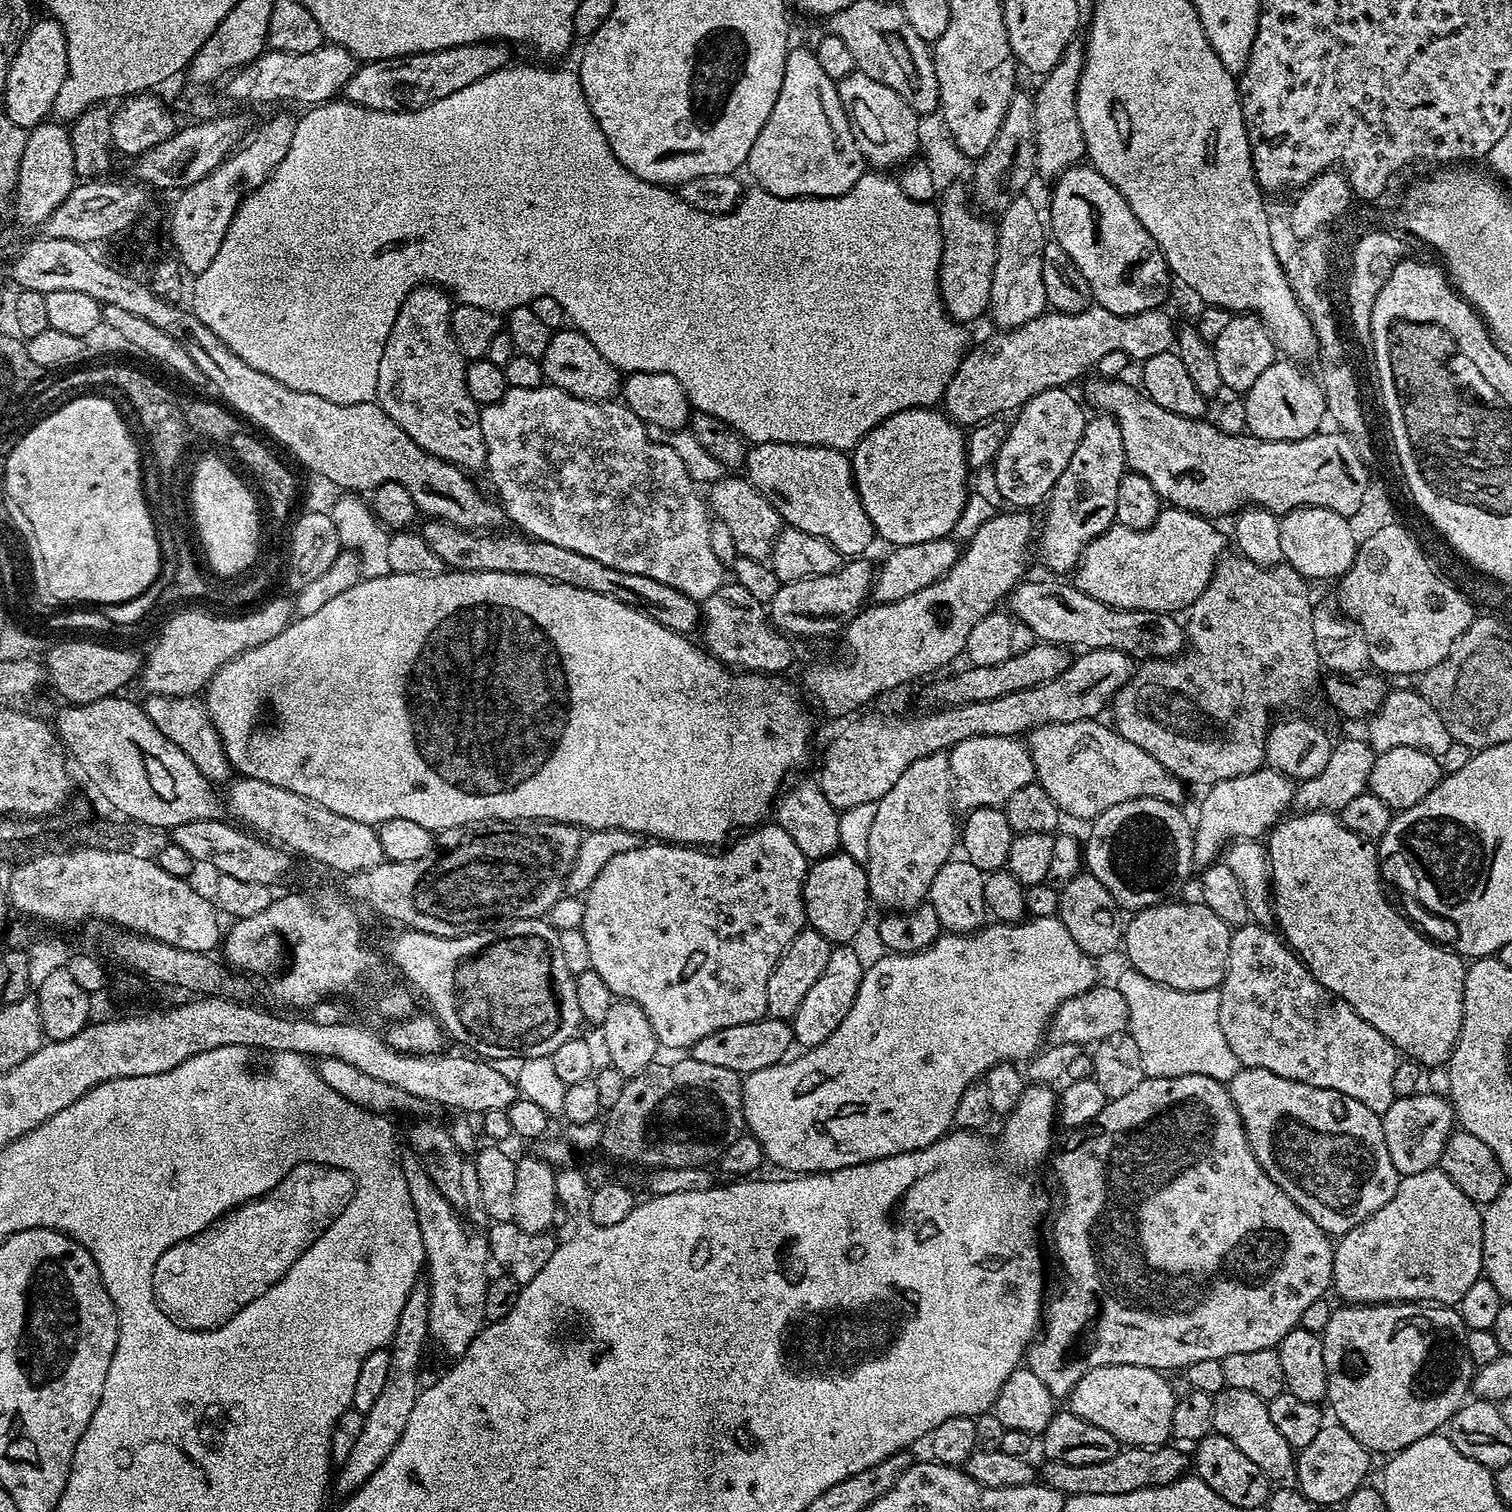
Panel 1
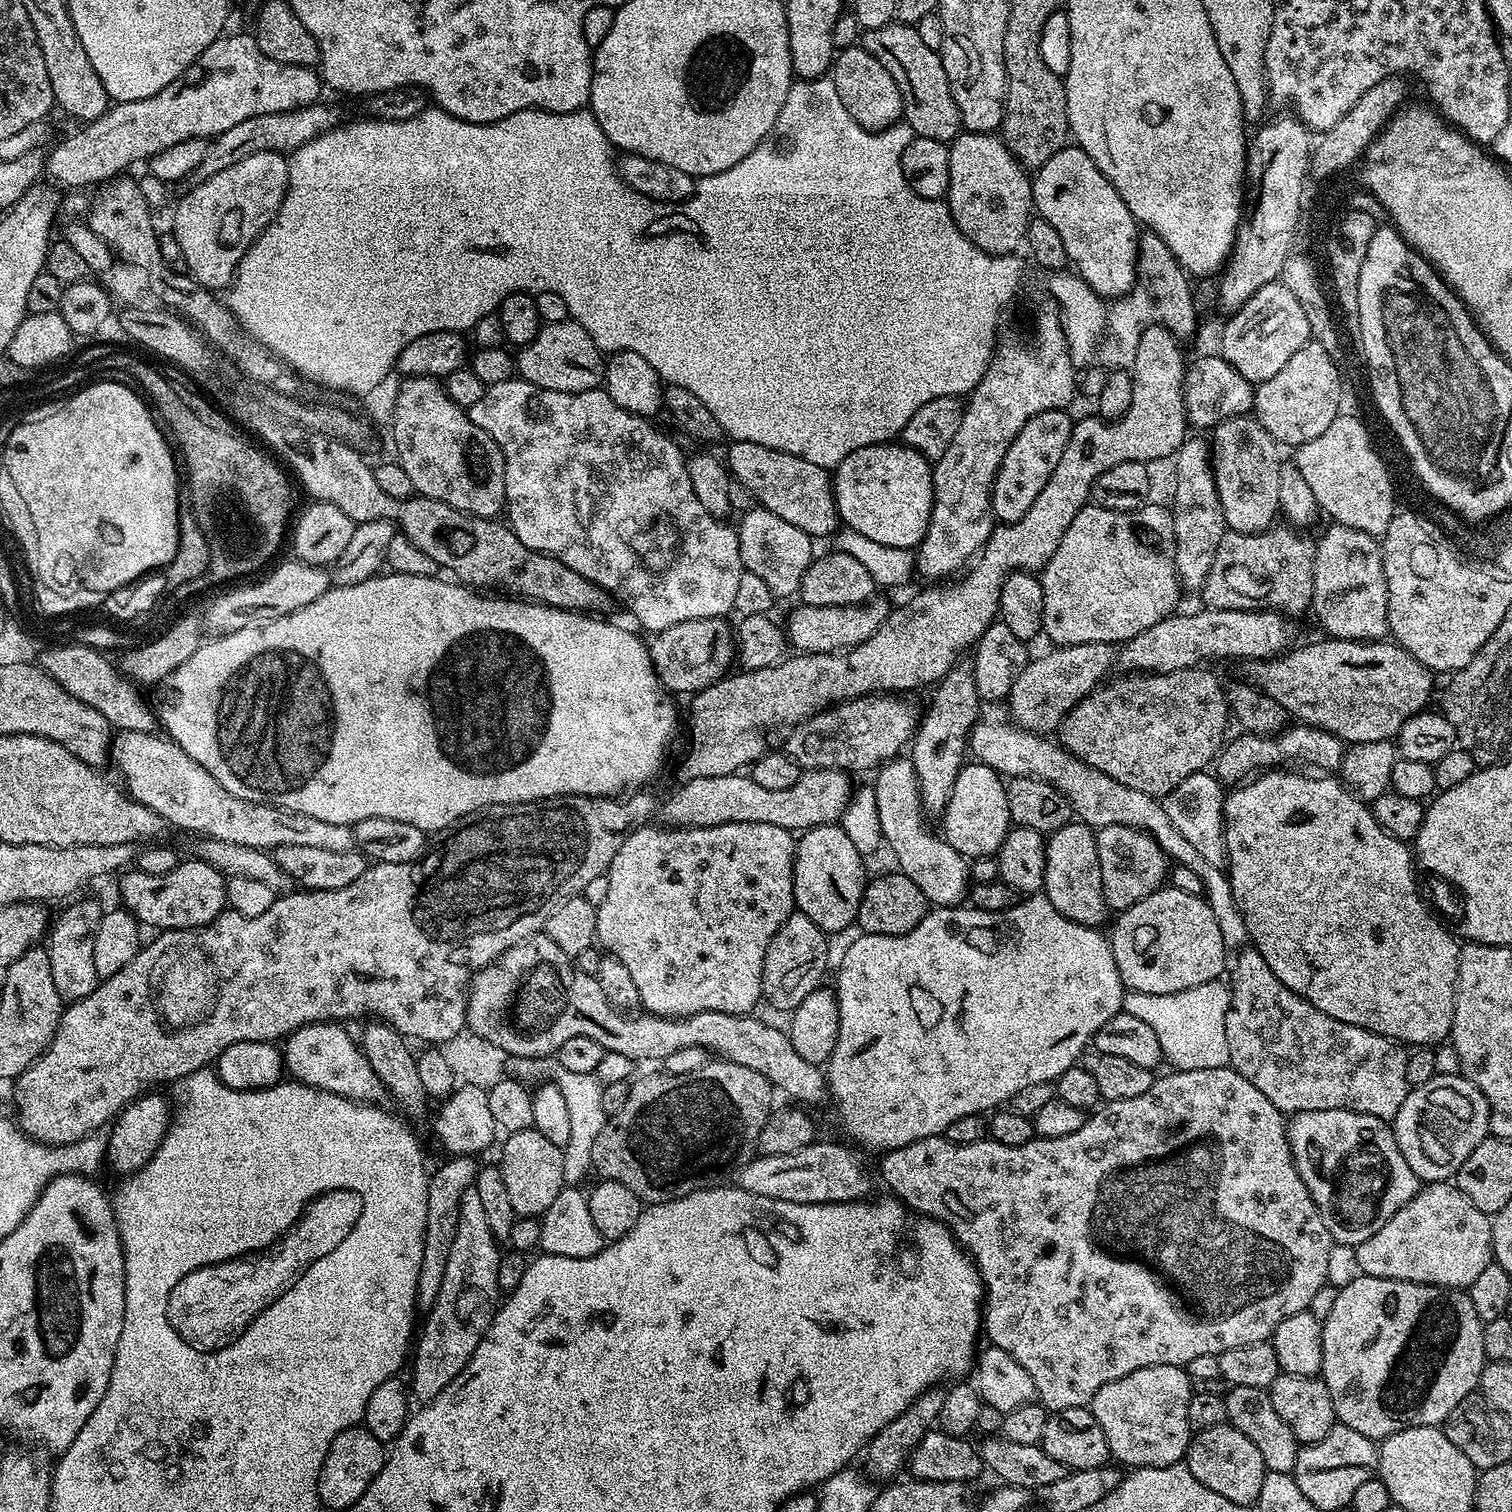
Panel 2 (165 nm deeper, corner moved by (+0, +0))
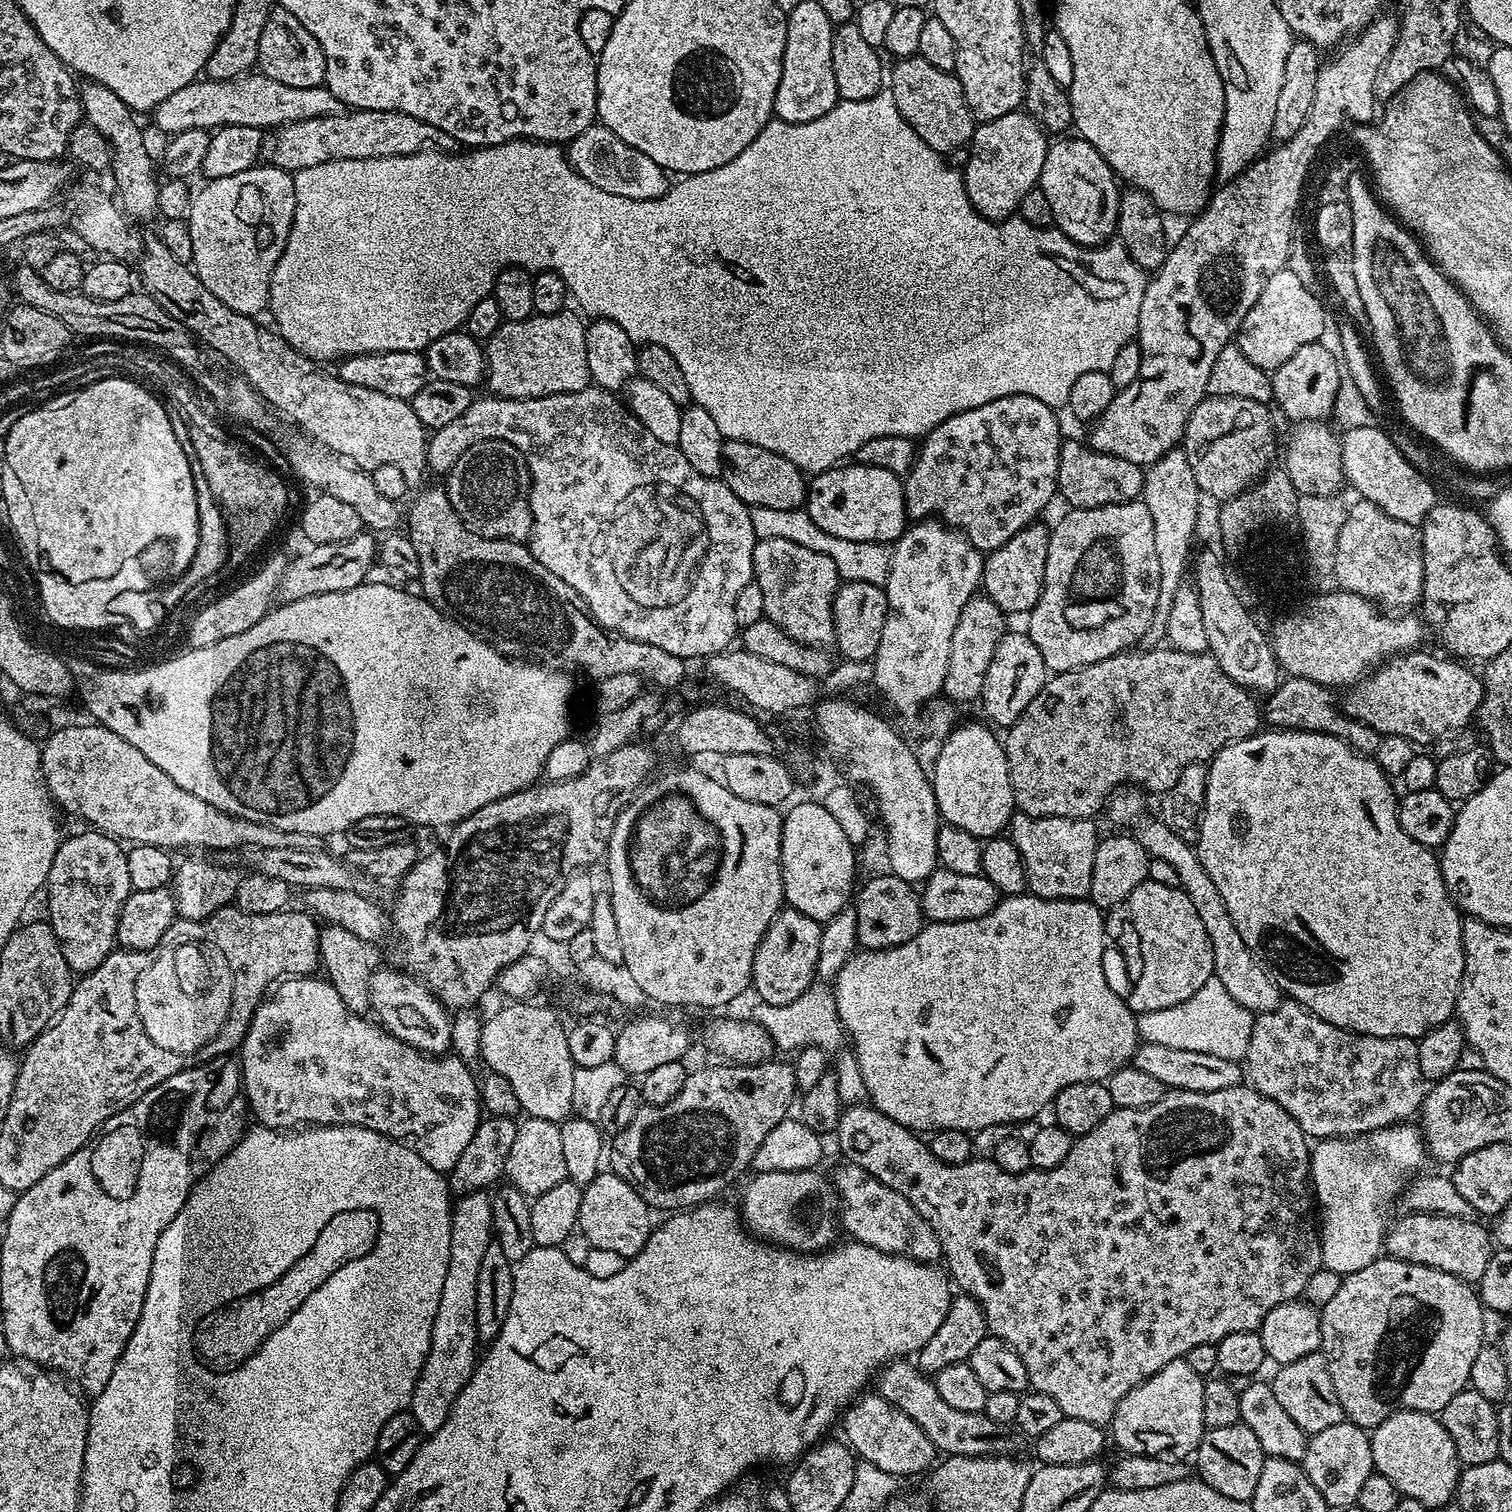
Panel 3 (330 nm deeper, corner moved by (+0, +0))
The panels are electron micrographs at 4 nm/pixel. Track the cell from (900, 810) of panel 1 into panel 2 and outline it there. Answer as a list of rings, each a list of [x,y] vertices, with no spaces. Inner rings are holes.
[[[964,658],[957,662],[957,664],[938,681],[934,691],[936,691],[936,693],[933,694],[932,701],[928,704],[928,709],[926,709],[925,712],[923,709],[922,719],[919,721],[915,737],[910,745],[910,759],[917,774],[923,811],[928,814],[931,814],[931,812],[936,812],[936,814],[943,813],[944,807],[947,806],[948,799],[950,798],[950,790],[954,786],[954,778],[958,776],[960,769],[963,768],[966,763],[968,735],[972,733],[973,724],[977,723],[982,716],[982,713],[980,713],[982,701],[976,689],[976,679],[974,678],[971,659]]]

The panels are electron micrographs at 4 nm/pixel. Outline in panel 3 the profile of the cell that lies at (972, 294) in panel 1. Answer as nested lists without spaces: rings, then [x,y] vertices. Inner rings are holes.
[[[1023,110],[977,123],[967,145],[969,160],[962,167],[966,194],[972,205],[988,220],[1007,220],[1019,209],[1023,196],[1039,185],[1049,143],[1049,133]]]

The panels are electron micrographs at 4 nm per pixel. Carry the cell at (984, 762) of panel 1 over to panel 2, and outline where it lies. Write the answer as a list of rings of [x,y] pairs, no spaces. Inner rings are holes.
[[[1086,642],[1078,646],[1056,646],[1045,656],[1029,659],[1010,690],[1006,707],[1012,711],[1011,719],[1017,728],[1037,734],[1052,734],[1056,727],[1065,723],[1075,704],[1096,691],[1105,679],[1104,675],[1117,663],[1118,652],[1106,642]]]

